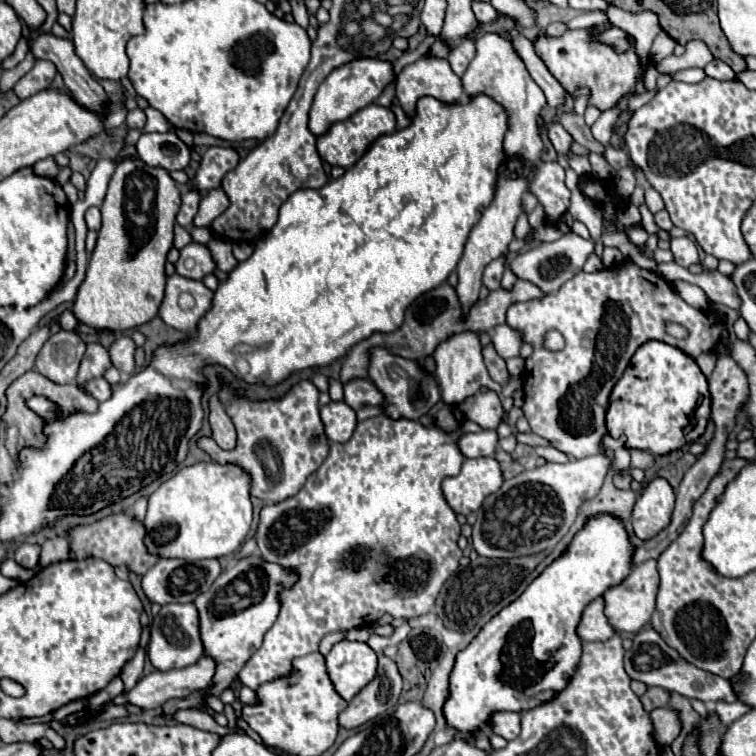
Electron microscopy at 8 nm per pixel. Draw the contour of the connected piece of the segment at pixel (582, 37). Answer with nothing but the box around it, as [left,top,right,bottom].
[533,28,647,112]

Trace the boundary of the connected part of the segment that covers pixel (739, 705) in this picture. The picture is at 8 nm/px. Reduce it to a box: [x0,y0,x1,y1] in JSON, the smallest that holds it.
[715,701,752,725]

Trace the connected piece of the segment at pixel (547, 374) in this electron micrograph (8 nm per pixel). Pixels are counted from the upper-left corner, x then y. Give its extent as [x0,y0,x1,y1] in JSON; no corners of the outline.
[507,260,725,458]

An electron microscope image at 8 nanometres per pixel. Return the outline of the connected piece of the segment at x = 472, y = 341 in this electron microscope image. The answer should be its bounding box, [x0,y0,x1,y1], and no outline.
[435,330,502,404]

